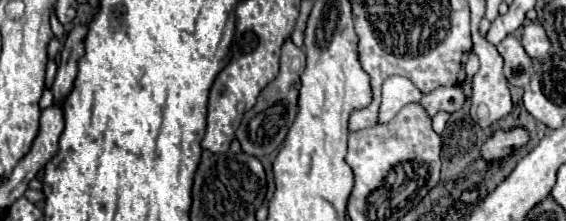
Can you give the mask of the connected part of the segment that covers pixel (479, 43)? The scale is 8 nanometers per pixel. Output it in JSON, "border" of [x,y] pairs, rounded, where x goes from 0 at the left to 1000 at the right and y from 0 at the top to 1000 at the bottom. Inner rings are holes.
{"border":[[[845,90],[841,118],[834,109],[834,181],[837,235],[848,262],[848,317],[841,326],[834,371],[837,425],[830,516],[841,561],[862,570],[901,516],[905,452],[898,371],[887,326],[887,253],[880,244],[873,199],[866,199],[859,172],[845,154]],[[852,489],[862,489],[862,516]]]}

